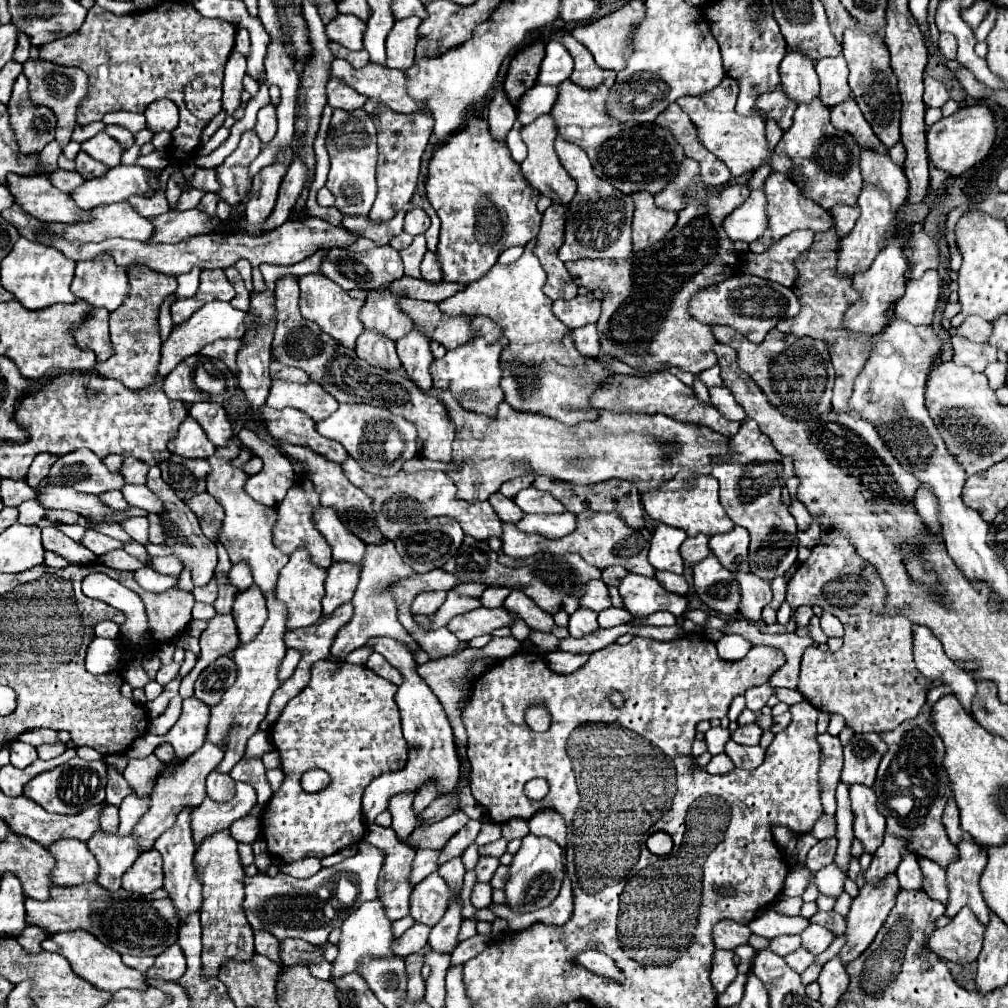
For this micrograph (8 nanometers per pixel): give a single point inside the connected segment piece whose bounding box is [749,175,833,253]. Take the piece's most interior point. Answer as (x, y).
(789, 210)

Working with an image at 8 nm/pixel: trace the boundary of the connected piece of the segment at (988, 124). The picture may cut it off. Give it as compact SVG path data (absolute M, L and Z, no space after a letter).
M987 105L963 107L951 117L943 117L927 129L927 155L929 161L951 177L959 177L979 163L995 141L995 121Z

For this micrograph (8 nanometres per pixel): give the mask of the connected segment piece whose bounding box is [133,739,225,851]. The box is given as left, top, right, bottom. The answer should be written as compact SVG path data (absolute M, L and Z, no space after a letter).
M207 739L205 745L189 757L189 761L181 763L175 769L175 773L169 773L169 775L165 775L165 777L161 777L157 781L157 785L155 785L155 789L151 793L151 805L149 805L147 815L141 817L141 823L137 823L137 827L133 829L133 833L141 839L141 847L145 851L153 847L155 839L161 833L165 833L169 827L173 827L173 823L175 823L181 807L185 807L185 803L193 803L193 807L197 807L201 803L201 799L207 795L205 793L205 779L221 763L223 755L225 755L225 747L223 745L215 745L215 743L211 743Z

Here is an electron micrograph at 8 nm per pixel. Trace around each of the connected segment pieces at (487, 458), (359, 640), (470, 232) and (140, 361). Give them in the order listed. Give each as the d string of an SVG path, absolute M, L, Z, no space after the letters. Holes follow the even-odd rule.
M431 387L425 395L437 395L443 401L449 419L455 423L453 461L461 463L461 471L449 475L457 485L457 497L469 503L485 501L491 493L497 493L501 483L525 473L515 463L529 463L539 475L553 475L555 479L571 481L577 485L601 483L607 479L631 481L639 493L659 489L673 479L681 469L689 469L695 475L707 475L711 471L713 455L725 455L725 437L709 431L707 427L695 427L675 421L667 415L639 415L639 413L609 413L601 411L595 423L581 423L567 427L551 417L519 413L507 403L497 407L493 417L463 409L455 395L447 389ZM569 455L589 455L589 467L565 467Z
M387 541L385 547L379 547L379 549L377 547L367 547L365 567L361 569L361 581L359 581L359 587L357 587L355 597L353 597L353 607L355 607L353 623L349 623L349 627L341 629L341 635L337 635L337 639L333 641L329 659L341 659L341 661L345 661L345 657L353 649L365 645L373 635L383 635L383 637L389 637L389 639L395 639L395 641L403 641L403 643L407 643L407 649L411 653L416 652L418 644L403 629L403 625L399 623L395 597L391 593L393 583L399 583L401 579L409 579L413 575L415 575L415 571L399 557L399 553L395 551L395 545L391 541Z
M473 117L473 123L451 135L447 143L435 149L425 183L427 199L441 219L441 235L437 255L441 259L443 281L473 283L481 279L497 257L513 247L525 245L539 233L541 213L537 211L539 193L525 183L519 163L509 155L505 143L497 143L489 135L489 125Z
M137 267L137 271L127 271L131 293L125 303L111 313L111 343L115 353L107 359L95 365L95 371L99 375L121 379L131 389L143 389L151 385L157 377L159 361L161 361L161 339L157 335L157 315L163 299L173 293L173 287L177 287L175 277L171 275L157 275L155 271L145 271L145 267Z

